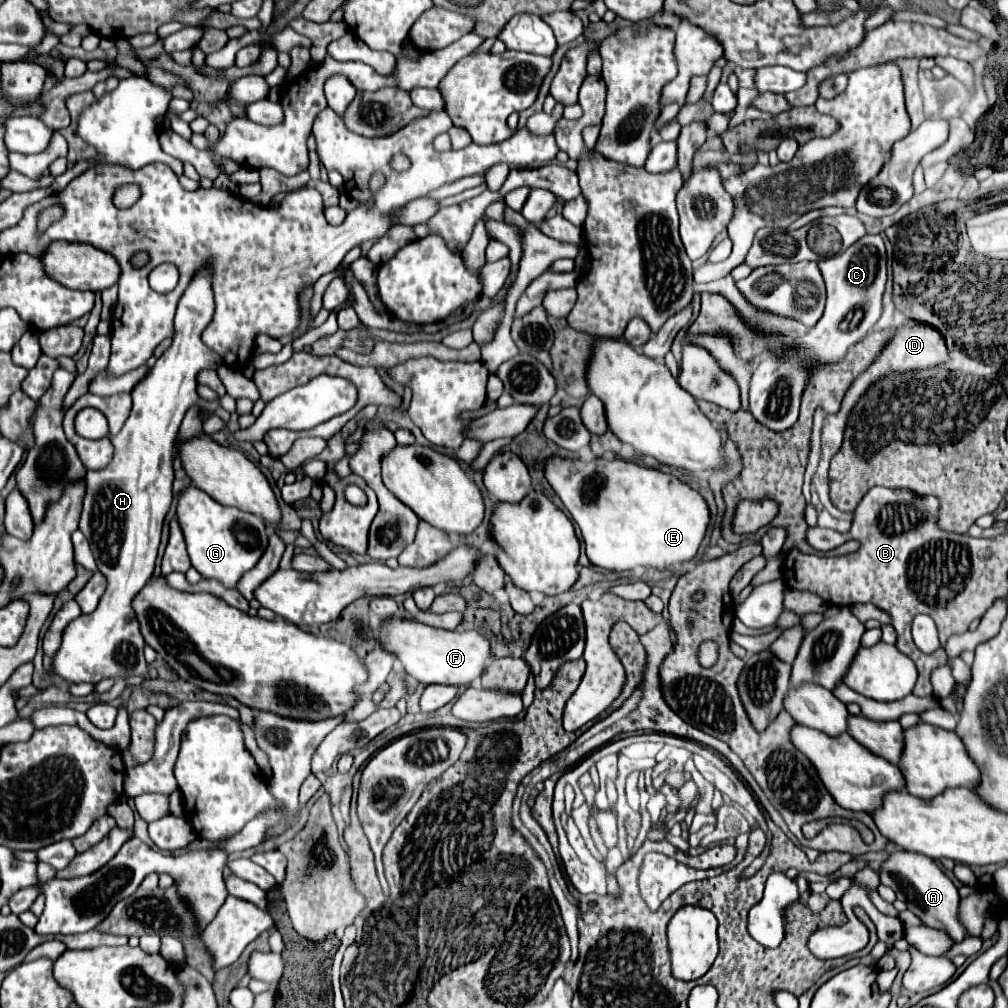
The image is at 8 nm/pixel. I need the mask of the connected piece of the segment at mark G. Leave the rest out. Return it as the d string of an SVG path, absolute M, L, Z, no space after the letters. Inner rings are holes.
M195 486L181 490L177 502L177 520L183 530L193 568L203 578L215 578L227 588L235 588L239 578L259 562L267 548L267 528L259 516L239 508L221 506Z

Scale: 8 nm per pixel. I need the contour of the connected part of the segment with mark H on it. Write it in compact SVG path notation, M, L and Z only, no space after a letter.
M201 268L191 278L177 304L173 344L155 362L145 380L133 388L131 416L121 432L111 438L115 446L113 460L103 470L86 472L87 494L79 530L87 536L97 568L107 578L107 590L95 612L81 614L69 622L63 632L63 642L51 660L51 672L69 684L97 684L103 678L147 674L147 662L143 658L145 640L139 632L131 600L151 578L155 568L161 526L173 500L171 464L181 420L193 404L211 412L219 406L219 402L205 402L195 390L197 372L205 368L217 370L221 366L221 358L201 342L201 332L209 326L215 312L211 282L211 268Z

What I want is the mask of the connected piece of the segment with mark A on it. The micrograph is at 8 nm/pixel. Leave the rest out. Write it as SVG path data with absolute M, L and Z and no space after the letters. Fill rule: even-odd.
M907 850L893 852L881 864L879 880L881 880L881 884L891 886L891 890L897 894L897 898L903 900L907 904L907 908L915 916L919 916L927 926L949 932L955 942L961 942L965 938L965 928L957 920L957 908L959 908L959 900L961 900L957 894L957 888L931 858L927 858L919 852L907 852Z

